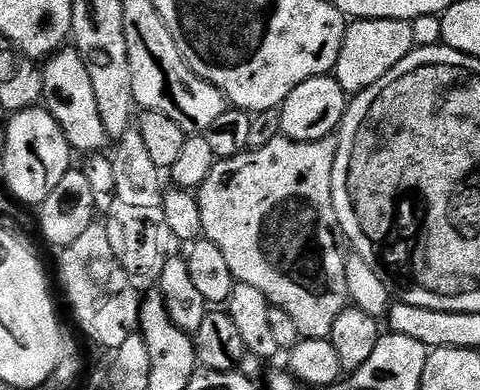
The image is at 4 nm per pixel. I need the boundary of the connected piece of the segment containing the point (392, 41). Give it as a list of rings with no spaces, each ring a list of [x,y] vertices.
[[[355,20],[348,23],[333,75],[344,92],[358,94],[373,86],[373,82],[385,78],[385,74],[389,74],[389,70],[414,48],[413,30],[406,20]]]

